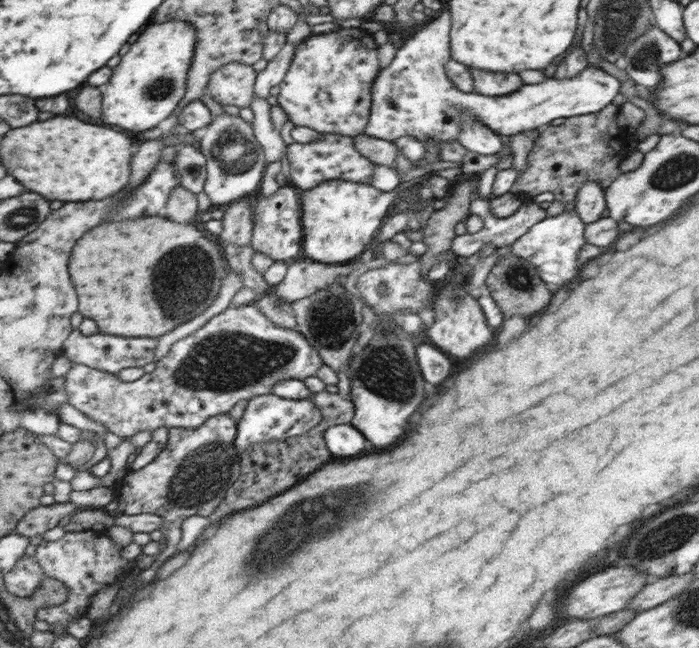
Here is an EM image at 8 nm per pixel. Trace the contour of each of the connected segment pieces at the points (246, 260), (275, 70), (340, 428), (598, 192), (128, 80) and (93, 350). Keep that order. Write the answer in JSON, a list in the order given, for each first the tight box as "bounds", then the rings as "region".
[{"bounds":[223,242,270,297],"region":[[[223,242],[223,256],[227,259],[229,268],[239,276],[242,286],[251,287],[259,297],[270,289],[264,280],[259,278],[259,274],[251,265],[253,250],[249,244],[245,246],[233,246]]]},{"bounds":[254,43,296,100],"region":[[[284,43],[281,50],[266,62],[262,72],[257,74],[257,81],[254,83],[254,94],[257,98],[265,100],[269,96],[269,89],[278,86],[286,74],[289,63],[293,58],[293,49],[296,43]]]},{"bounds":[323,424,373,458],"region":[[[349,424],[331,426],[323,434],[327,451],[333,458],[353,458],[373,450],[373,446]]]},{"bounds":[574,181,605,224],"region":[[[585,181],[575,192],[574,211],[584,224],[596,222],[605,210],[604,192],[597,182]]]},{"bounds":[103,21,194,132],"region":[[[169,21],[146,26],[137,39],[112,68],[111,81],[103,86],[103,118],[107,124],[141,132],[157,126],[186,94],[186,78],[193,54],[194,27],[187,22]]]},{"bounds":[65,328,158,374],"region":[[[77,328],[72,331],[66,342],[65,356],[72,364],[83,364],[93,367],[102,372],[114,374],[121,368],[142,367],[149,362],[155,362],[154,349],[157,345],[158,338],[125,338],[122,336],[113,336],[111,334],[93,334],[85,336],[81,329]]]}]

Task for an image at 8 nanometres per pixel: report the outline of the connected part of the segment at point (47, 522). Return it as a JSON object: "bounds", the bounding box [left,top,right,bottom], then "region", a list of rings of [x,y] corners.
{"bounds":[13,502,78,538],"region":[[[55,502],[47,506],[41,505],[27,513],[27,516],[23,517],[23,520],[19,521],[19,524],[15,527],[13,533],[27,536],[29,538],[43,536],[45,532],[53,530],[53,528],[55,528],[55,526],[57,526],[65,516],[69,516],[77,510],[78,507],[73,505],[71,502]]]}

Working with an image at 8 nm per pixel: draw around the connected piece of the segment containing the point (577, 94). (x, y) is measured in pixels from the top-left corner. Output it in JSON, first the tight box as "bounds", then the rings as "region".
{"bounds":[365,8,619,142],"region":[[[447,8],[439,10],[431,17],[430,22],[424,23],[412,36],[409,36],[402,47],[395,51],[388,67],[378,72],[375,80],[375,110],[371,111],[371,122],[367,122],[365,136],[392,142],[403,136],[411,136],[419,142],[453,142],[462,130],[463,116],[475,118],[491,132],[506,139],[512,134],[525,130],[542,129],[555,118],[564,118],[593,114],[605,108],[619,91],[619,81],[605,73],[600,68],[587,66],[574,78],[556,80],[546,78],[537,84],[521,84],[515,92],[501,96],[487,96],[475,92],[461,92],[457,90],[449,76],[446,75],[446,62],[450,58],[450,14]]]}

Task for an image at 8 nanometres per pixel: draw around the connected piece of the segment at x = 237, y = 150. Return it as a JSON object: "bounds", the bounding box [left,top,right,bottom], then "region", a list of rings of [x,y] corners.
{"bounds":[199,113,267,207],"region":[[[221,113],[213,116],[211,122],[200,133],[199,152],[206,162],[206,176],[203,192],[215,207],[229,205],[239,198],[259,195],[259,184],[267,166],[266,152],[262,143],[255,138],[254,126],[239,116]]]}

